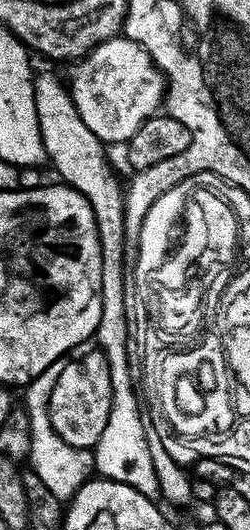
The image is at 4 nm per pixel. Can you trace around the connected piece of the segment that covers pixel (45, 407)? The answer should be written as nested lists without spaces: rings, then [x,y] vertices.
[[[64,360],[51,363],[51,367],[47,367],[47,371],[39,371],[39,375],[35,375],[35,379],[23,389],[26,401],[23,409],[29,419],[28,468],[33,469],[35,475],[39,475],[39,479],[43,479],[43,483],[47,483],[47,491],[51,491],[51,495],[55,495],[63,503],[68,502],[70,497],[77,494],[79,487],[84,481],[90,480],[95,469],[93,449],[80,449],[71,447],[71,443],[63,443],[63,439],[59,439],[55,427],[51,427],[49,400],[51,391],[55,391],[55,383],[59,379],[59,375],[63,375],[64,366]]]

